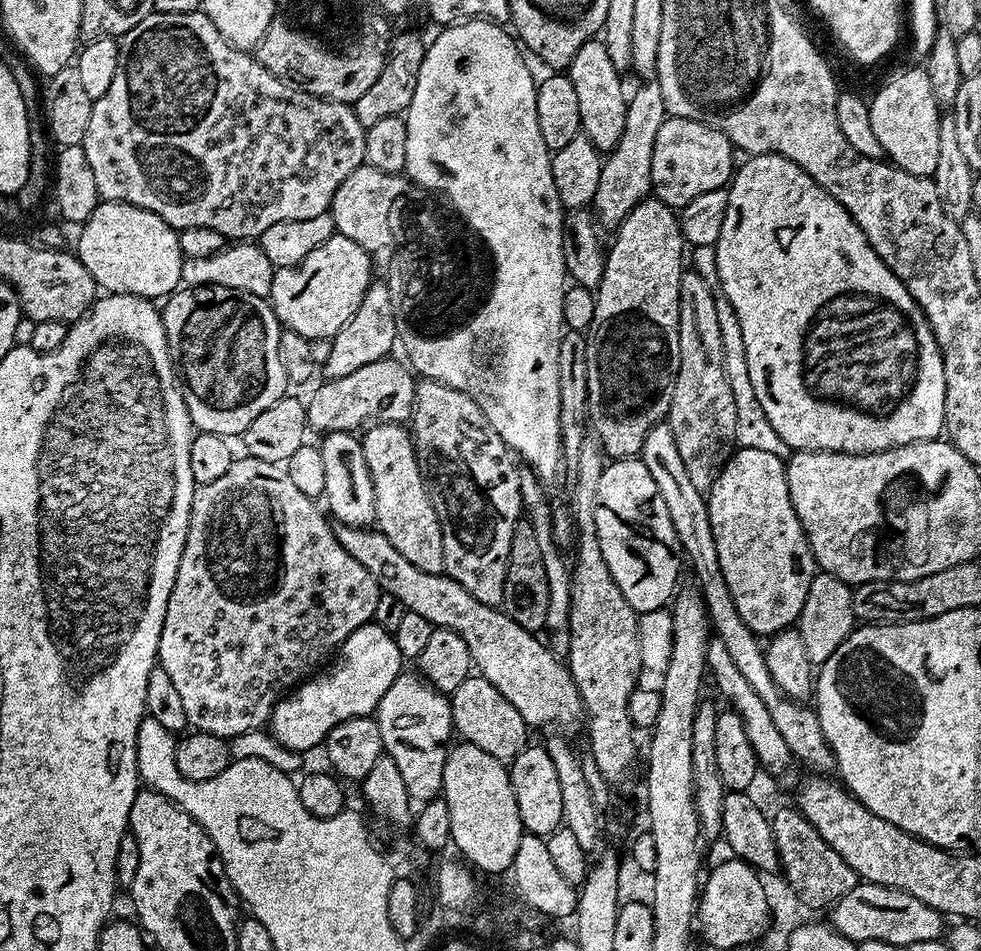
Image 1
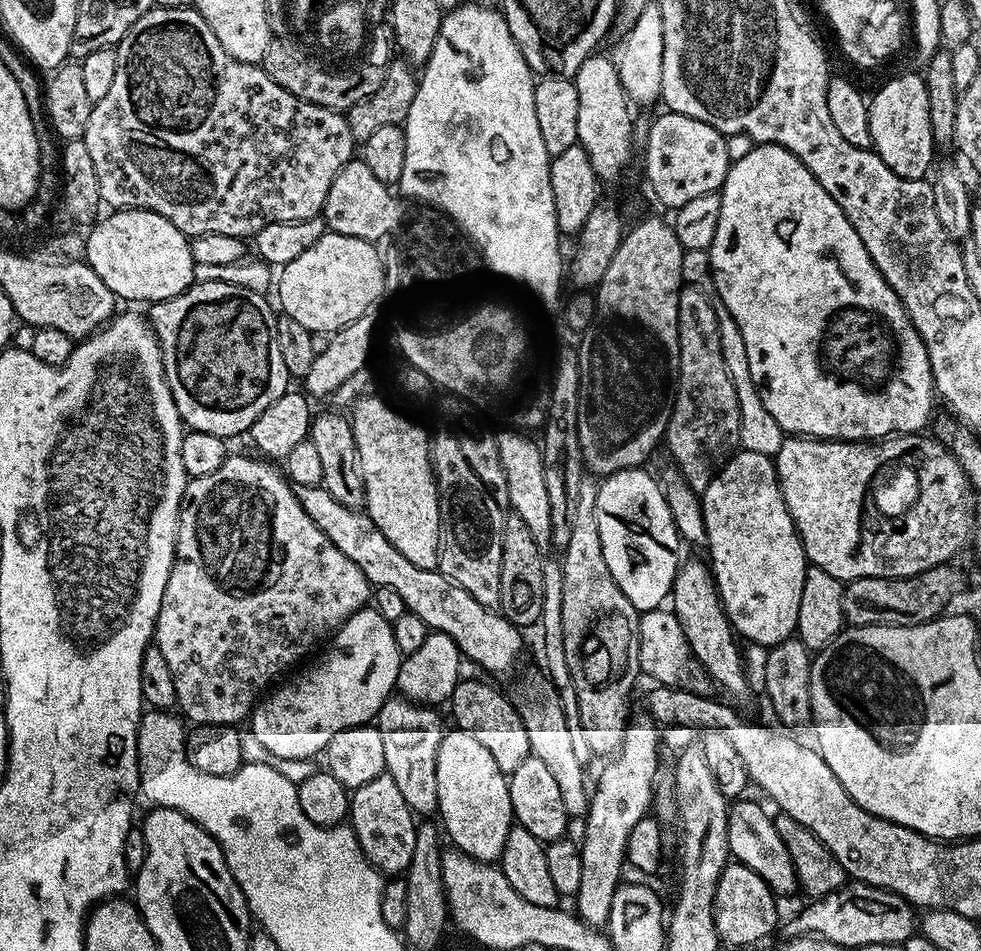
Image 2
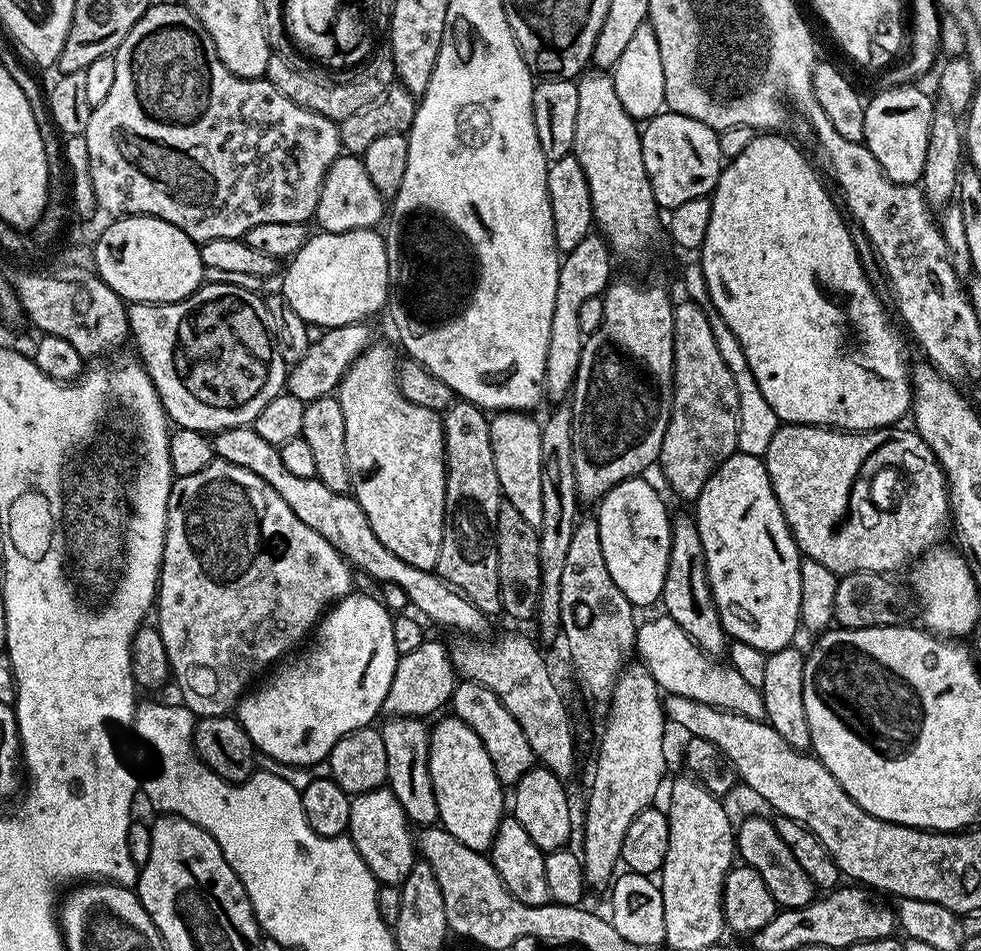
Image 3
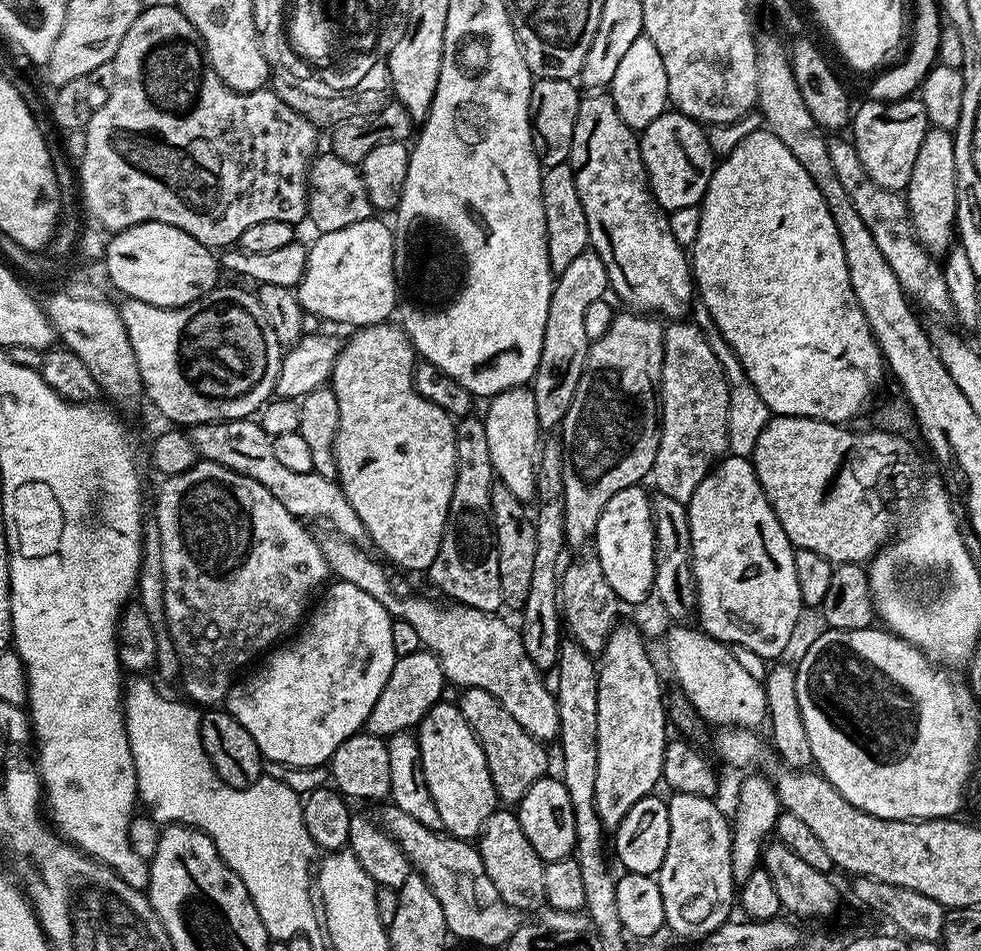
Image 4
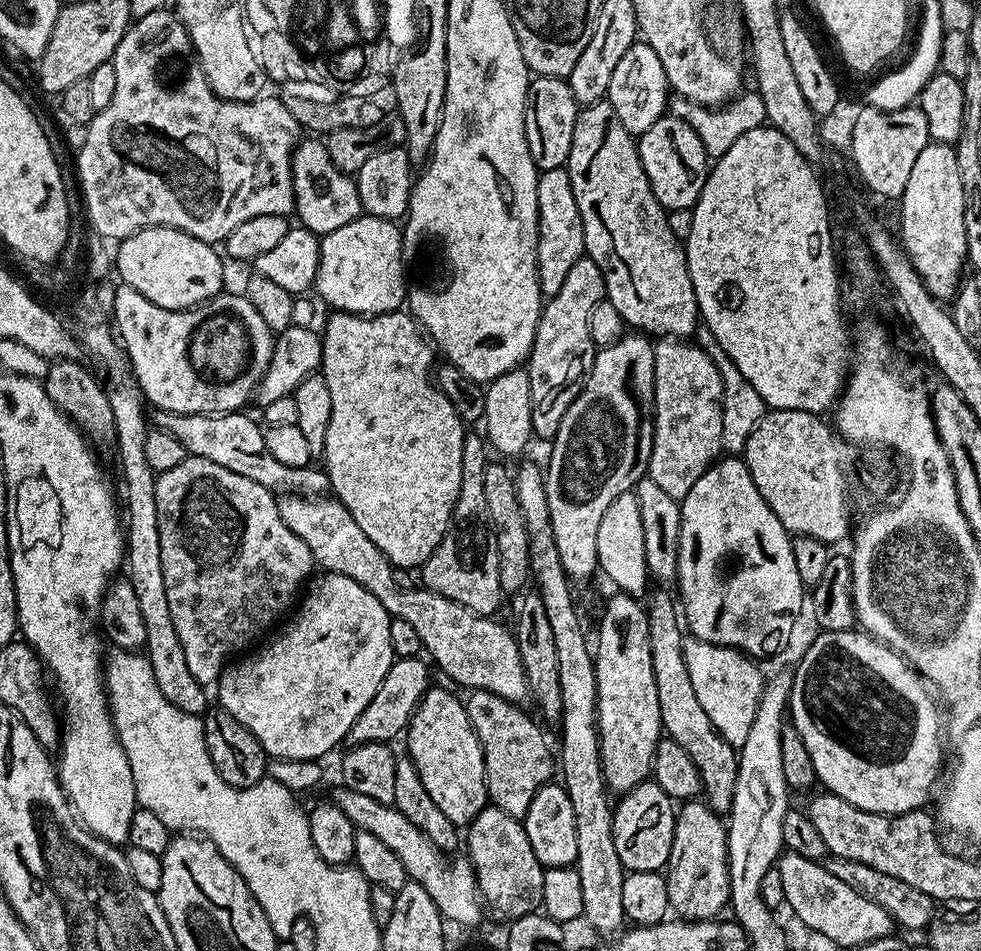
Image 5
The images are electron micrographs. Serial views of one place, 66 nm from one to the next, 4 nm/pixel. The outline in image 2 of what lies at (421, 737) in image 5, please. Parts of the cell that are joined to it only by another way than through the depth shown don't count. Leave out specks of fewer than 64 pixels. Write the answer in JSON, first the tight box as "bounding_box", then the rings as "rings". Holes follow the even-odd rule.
{"bounding_box":[438,727,514,862],"rings":[[[457,727],[445,731],[442,742],[438,746],[439,816],[441,820],[439,820],[439,823],[442,825],[447,839],[449,836],[456,843],[453,845],[459,851],[474,857],[476,860],[487,860],[489,862],[499,861],[506,846],[506,838],[514,827],[508,776],[498,766],[498,762],[494,762],[494,754],[489,754],[486,746],[482,746],[482,742],[478,742],[478,738],[474,738],[474,734]]]}

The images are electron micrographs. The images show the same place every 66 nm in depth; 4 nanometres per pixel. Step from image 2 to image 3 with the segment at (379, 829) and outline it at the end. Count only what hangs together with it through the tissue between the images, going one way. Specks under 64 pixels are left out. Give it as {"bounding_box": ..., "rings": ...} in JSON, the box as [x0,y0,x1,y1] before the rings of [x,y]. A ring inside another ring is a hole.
{"bounding_box":[346,788,418,886],"rings":[[[375,788],[352,796],[350,822],[346,834],[354,842],[362,862],[366,862],[377,885],[402,886],[406,878],[410,878],[410,870],[414,870],[418,859],[418,844],[411,830],[413,831],[406,810],[402,810],[402,802],[394,798],[391,788]]]}

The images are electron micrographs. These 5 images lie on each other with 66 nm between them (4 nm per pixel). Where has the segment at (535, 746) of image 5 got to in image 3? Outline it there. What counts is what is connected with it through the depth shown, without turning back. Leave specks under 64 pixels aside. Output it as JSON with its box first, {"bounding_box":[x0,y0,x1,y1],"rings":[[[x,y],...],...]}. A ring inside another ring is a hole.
{"bounding_box":[450,679,537,786],"rings":[[[461,679],[452,691],[450,708],[459,720],[466,722],[466,726],[474,730],[474,734],[478,734],[482,746],[486,746],[486,754],[490,754],[490,762],[494,762],[494,770],[501,784],[515,786],[537,763],[530,742],[526,742],[522,726],[518,726],[514,714],[510,714],[506,706],[502,706],[494,690],[473,680]]]}

